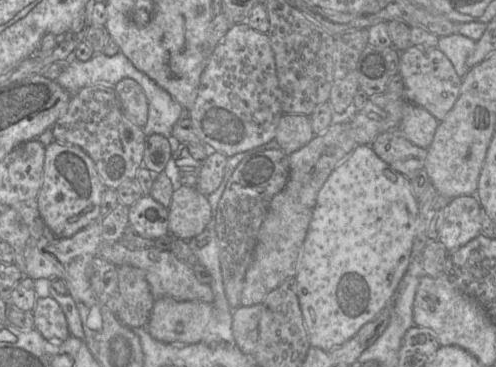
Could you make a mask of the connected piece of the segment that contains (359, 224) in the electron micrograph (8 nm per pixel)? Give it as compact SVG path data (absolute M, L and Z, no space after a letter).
M357 145L354 150L332 171L317 196L317 203L303 244L296 290L310 346L332 350L351 339L363 325L373 320L384 308L393 302L398 286L412 260L412 246L418 227L418 199L414 196L411 180L384 162L371 145Z

